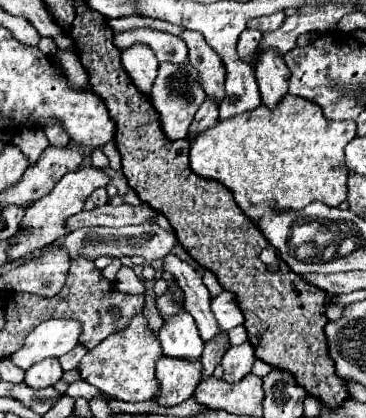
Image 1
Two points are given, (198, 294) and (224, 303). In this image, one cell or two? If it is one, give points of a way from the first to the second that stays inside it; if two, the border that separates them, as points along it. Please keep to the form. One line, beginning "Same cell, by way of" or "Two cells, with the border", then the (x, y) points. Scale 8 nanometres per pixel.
Two cells, with the border (211, 299), (212, 313), (214, 314), (214, 317), (216, 318), (216, 321), (218, 322), (218, 325), (220, 326), (220, 329), (223, 330), (223, 332)

